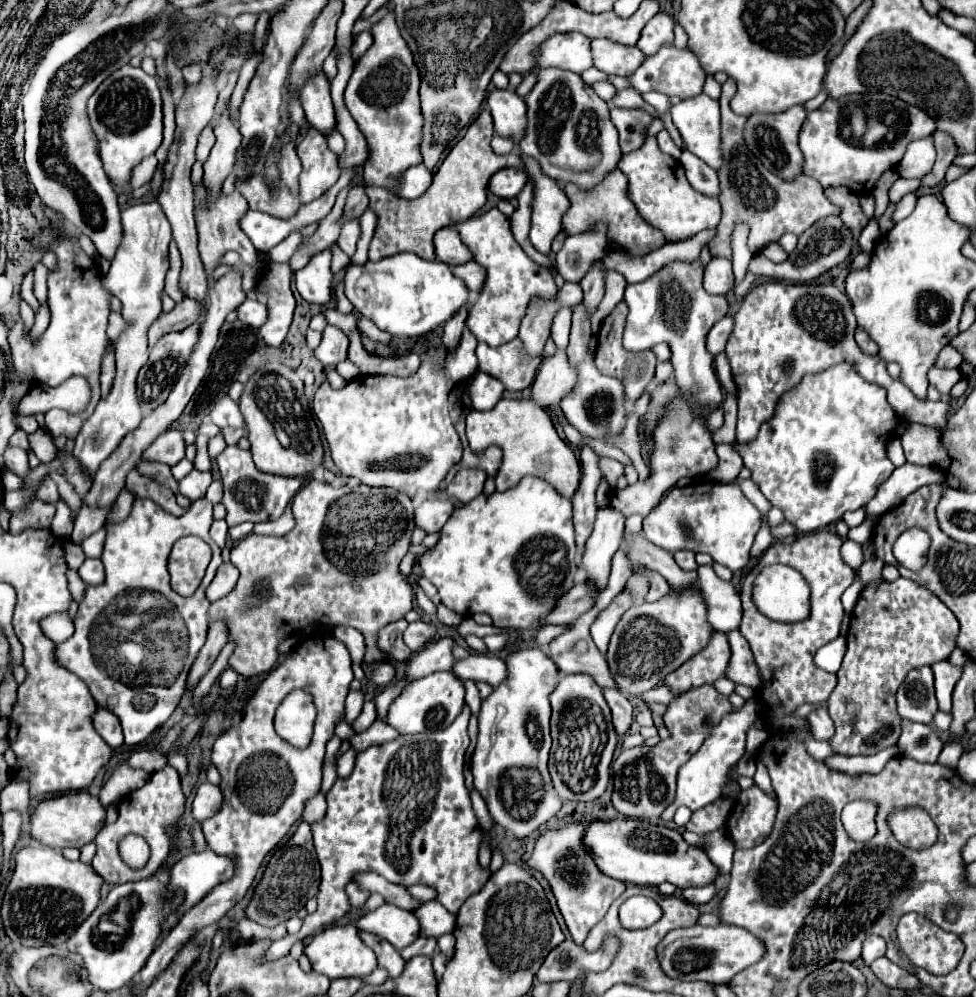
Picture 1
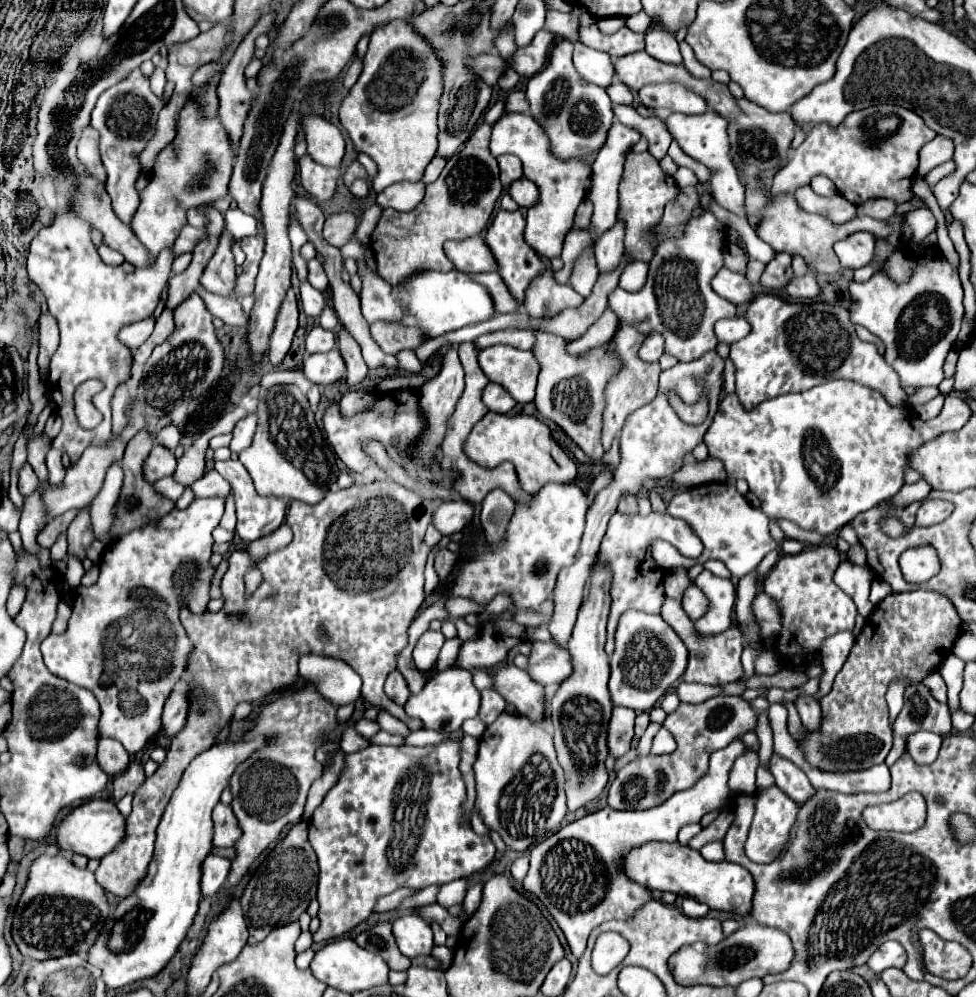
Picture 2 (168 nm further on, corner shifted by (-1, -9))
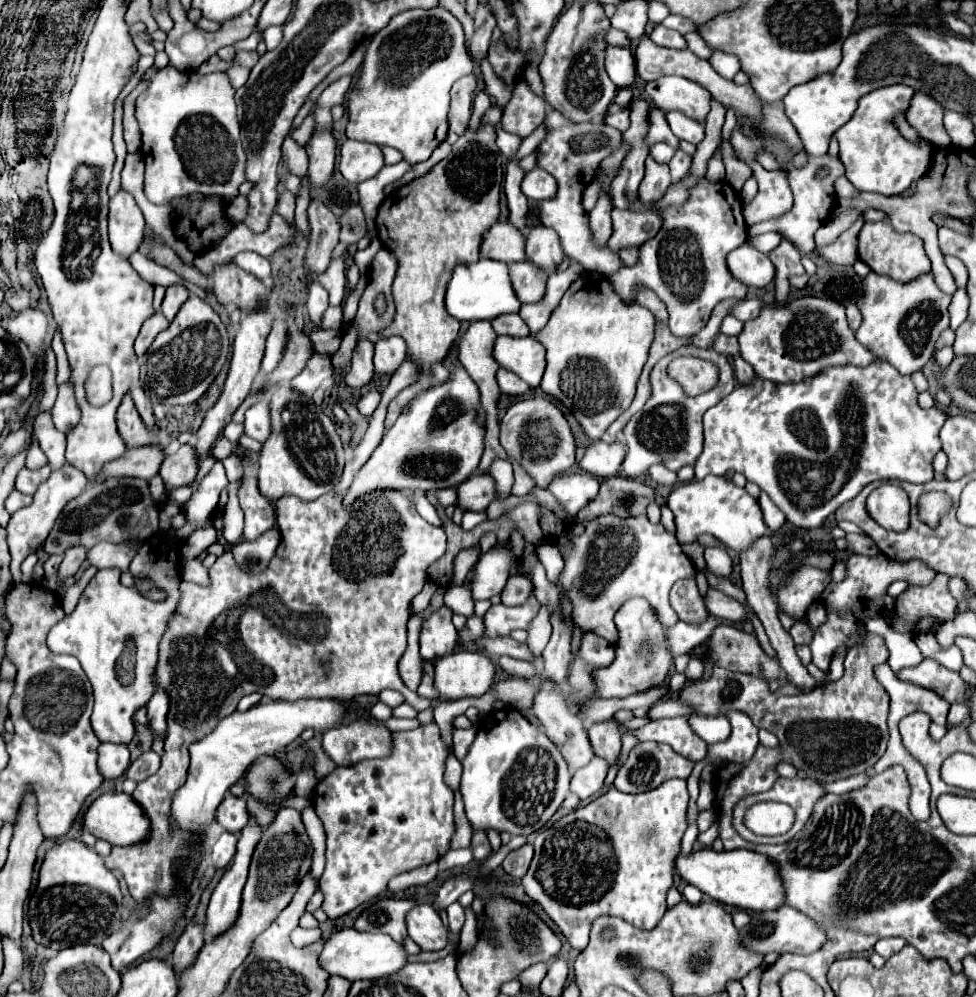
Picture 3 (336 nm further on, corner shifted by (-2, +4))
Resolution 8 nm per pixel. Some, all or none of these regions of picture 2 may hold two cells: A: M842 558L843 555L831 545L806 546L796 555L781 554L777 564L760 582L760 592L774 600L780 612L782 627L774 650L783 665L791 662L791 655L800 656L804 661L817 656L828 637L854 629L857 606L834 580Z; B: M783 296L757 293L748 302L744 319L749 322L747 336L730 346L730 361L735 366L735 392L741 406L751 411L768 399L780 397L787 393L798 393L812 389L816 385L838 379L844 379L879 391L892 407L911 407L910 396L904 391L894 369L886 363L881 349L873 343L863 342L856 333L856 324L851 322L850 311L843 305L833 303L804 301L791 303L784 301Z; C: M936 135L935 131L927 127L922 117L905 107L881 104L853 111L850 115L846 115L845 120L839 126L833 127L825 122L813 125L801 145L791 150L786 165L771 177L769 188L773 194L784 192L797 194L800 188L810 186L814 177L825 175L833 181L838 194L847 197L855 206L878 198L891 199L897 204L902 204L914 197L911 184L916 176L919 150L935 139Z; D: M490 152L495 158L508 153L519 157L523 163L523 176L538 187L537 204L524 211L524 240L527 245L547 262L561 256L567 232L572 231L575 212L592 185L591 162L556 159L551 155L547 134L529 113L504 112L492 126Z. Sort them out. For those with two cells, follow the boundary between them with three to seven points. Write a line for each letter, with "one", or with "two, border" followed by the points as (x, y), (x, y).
A: one
B: one
C: one
D: one

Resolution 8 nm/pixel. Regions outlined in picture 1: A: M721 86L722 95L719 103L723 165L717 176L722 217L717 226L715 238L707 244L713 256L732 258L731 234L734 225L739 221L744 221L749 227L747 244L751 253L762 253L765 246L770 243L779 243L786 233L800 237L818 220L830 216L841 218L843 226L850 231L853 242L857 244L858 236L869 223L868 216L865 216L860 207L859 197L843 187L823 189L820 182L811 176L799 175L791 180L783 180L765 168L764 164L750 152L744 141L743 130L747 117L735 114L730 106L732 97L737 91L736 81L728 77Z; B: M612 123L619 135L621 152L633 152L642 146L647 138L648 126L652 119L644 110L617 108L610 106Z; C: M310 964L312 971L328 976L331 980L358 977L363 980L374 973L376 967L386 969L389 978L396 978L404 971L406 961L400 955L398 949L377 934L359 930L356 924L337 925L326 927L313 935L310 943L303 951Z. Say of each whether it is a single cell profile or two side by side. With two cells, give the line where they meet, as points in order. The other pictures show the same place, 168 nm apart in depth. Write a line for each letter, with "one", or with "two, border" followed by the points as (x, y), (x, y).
A: two, border (825, 189), (825, 195), (840, 208), (839, 216)
B: one
C: two, border (359, 930), (359, 937), (373, 951), (378, 966)

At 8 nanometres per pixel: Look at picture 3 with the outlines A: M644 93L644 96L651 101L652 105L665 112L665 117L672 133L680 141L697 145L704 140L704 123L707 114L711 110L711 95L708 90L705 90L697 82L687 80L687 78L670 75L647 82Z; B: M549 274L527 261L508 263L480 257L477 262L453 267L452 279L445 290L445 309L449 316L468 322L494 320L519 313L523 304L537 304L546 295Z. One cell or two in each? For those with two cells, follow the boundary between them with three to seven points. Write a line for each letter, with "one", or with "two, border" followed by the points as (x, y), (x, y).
A: two, border (665, 113), (668, 110), (678, 109), (703, 123)
B: two, border (509, 265), (508, 273), (512, 289), (522, 304)

